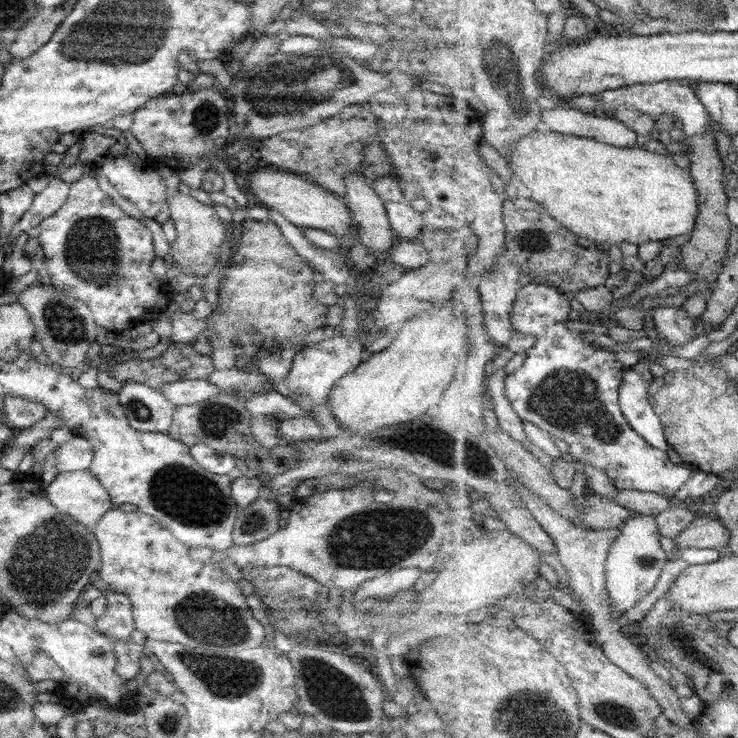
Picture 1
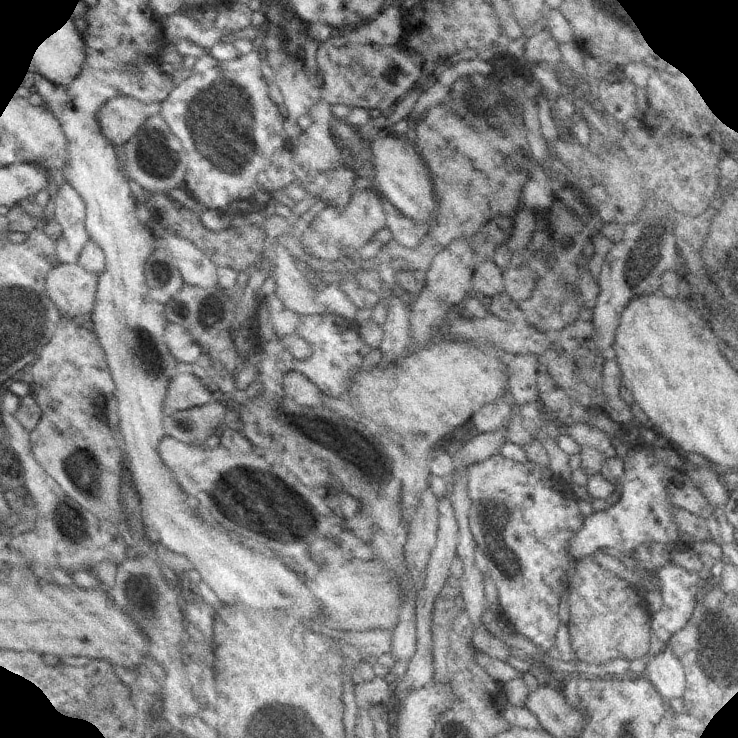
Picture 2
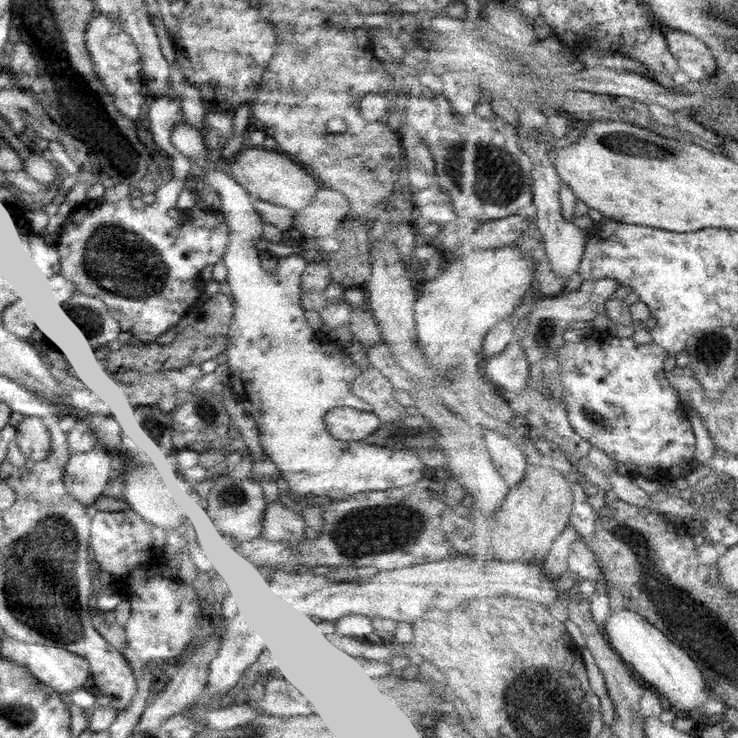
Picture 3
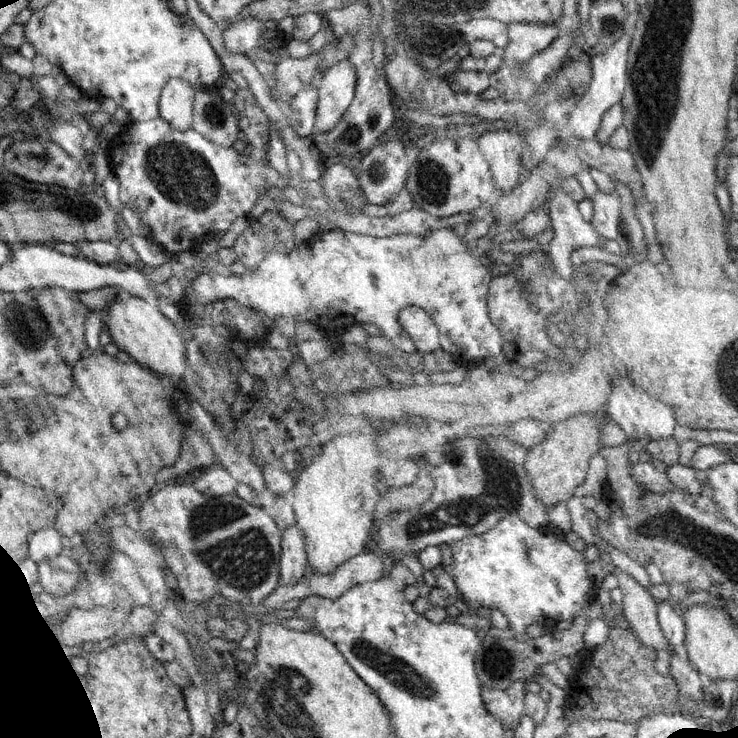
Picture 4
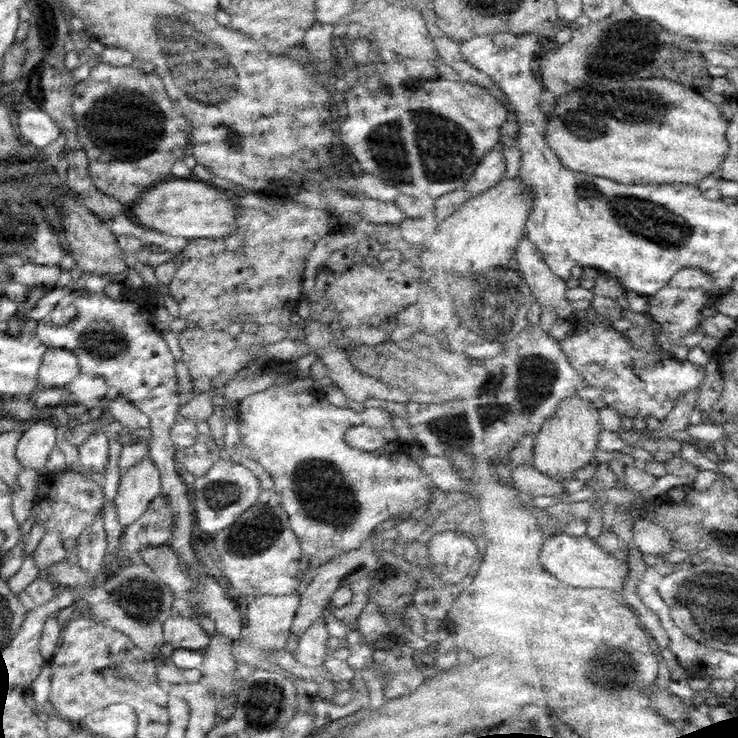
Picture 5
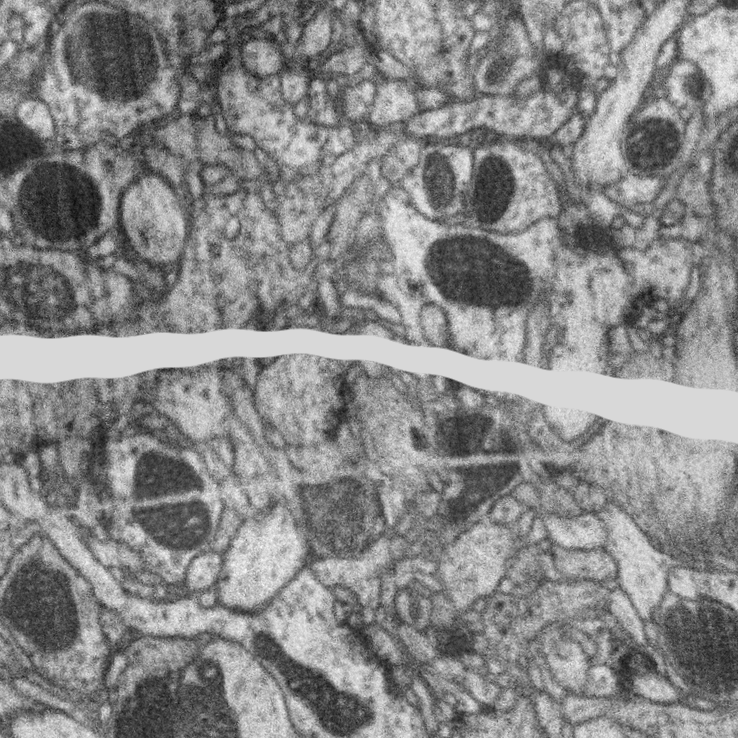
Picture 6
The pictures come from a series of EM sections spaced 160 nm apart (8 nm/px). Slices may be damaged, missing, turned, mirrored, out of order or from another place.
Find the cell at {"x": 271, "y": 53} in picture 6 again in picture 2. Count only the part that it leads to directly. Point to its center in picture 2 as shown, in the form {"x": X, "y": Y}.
{"x": 121, "y": 117}

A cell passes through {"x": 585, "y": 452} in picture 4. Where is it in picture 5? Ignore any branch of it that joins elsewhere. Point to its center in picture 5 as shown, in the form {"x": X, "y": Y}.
{"x": 566, "y": 445}

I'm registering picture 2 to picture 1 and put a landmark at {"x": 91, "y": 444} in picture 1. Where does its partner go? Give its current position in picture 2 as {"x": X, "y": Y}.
{"x": 102, "y": 261}

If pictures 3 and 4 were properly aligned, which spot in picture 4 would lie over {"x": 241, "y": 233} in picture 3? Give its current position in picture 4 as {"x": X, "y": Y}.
{"x": 195, "y": 294}

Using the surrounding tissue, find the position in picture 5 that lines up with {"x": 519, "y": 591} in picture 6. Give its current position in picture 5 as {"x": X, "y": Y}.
{"x": 615, "y": 447}

